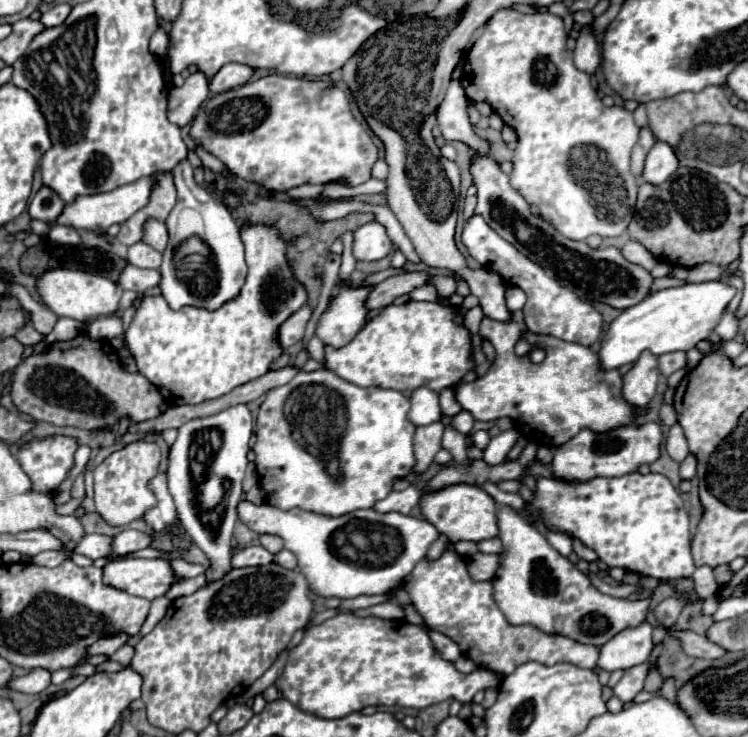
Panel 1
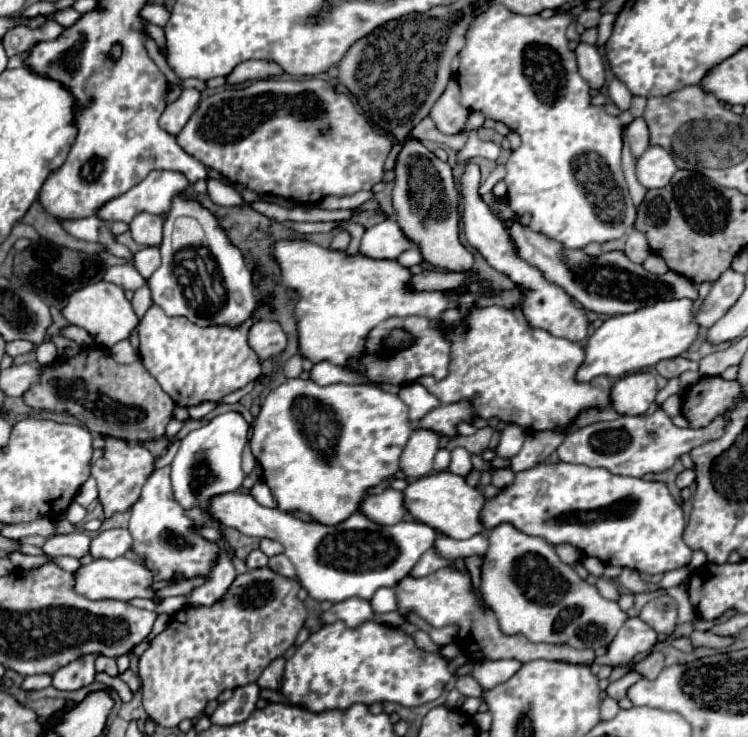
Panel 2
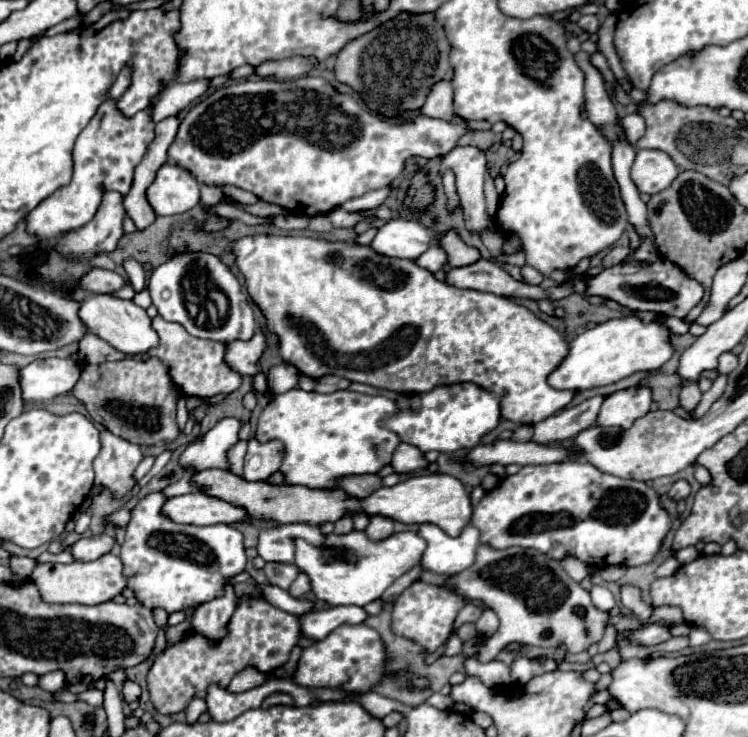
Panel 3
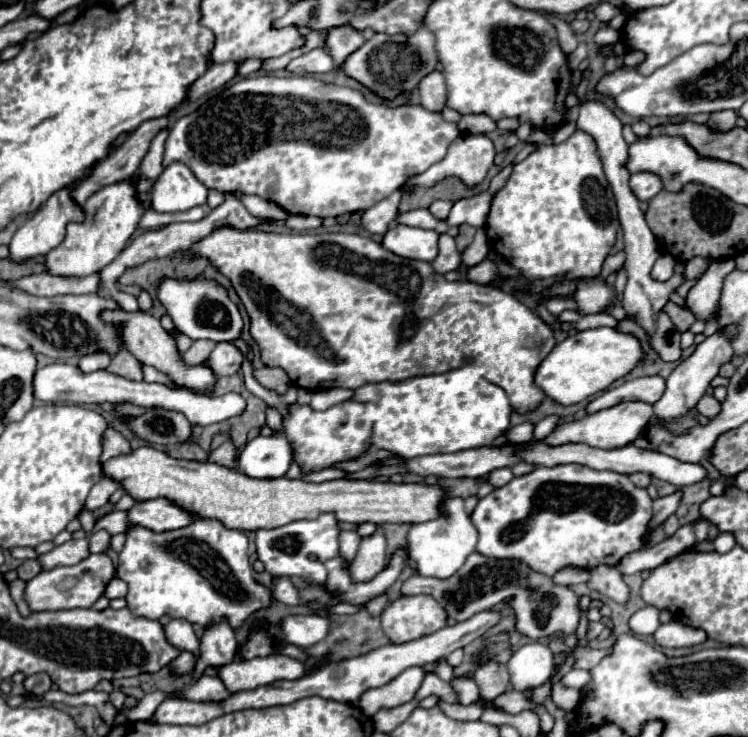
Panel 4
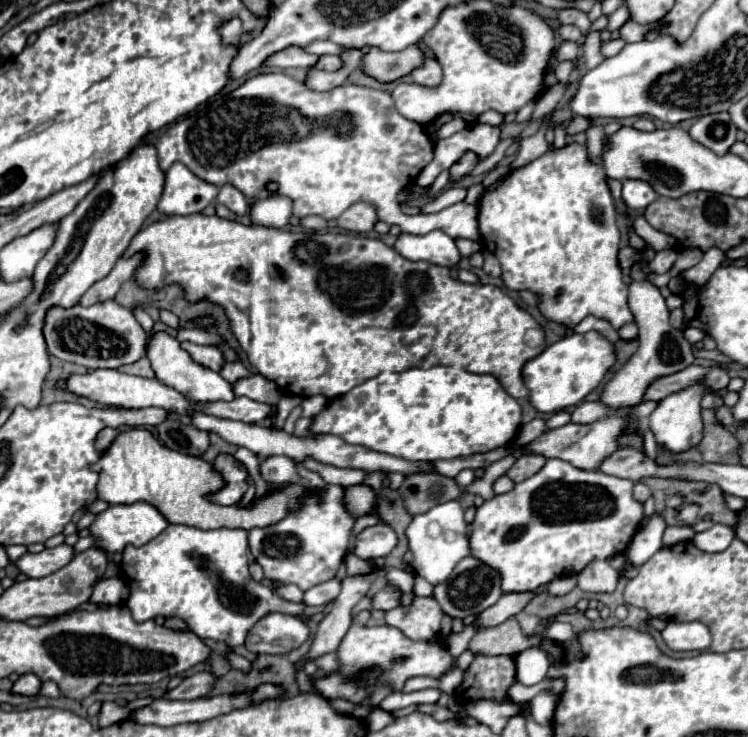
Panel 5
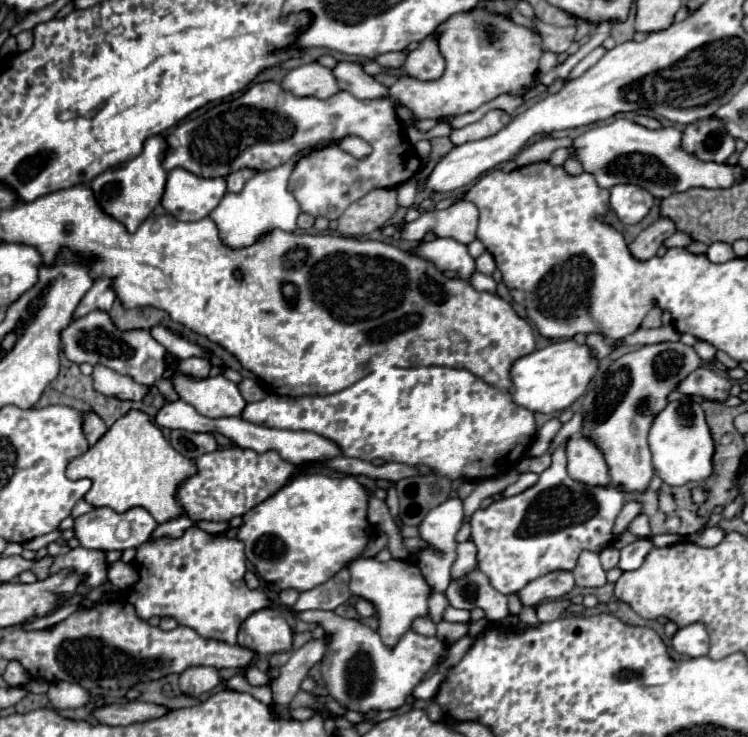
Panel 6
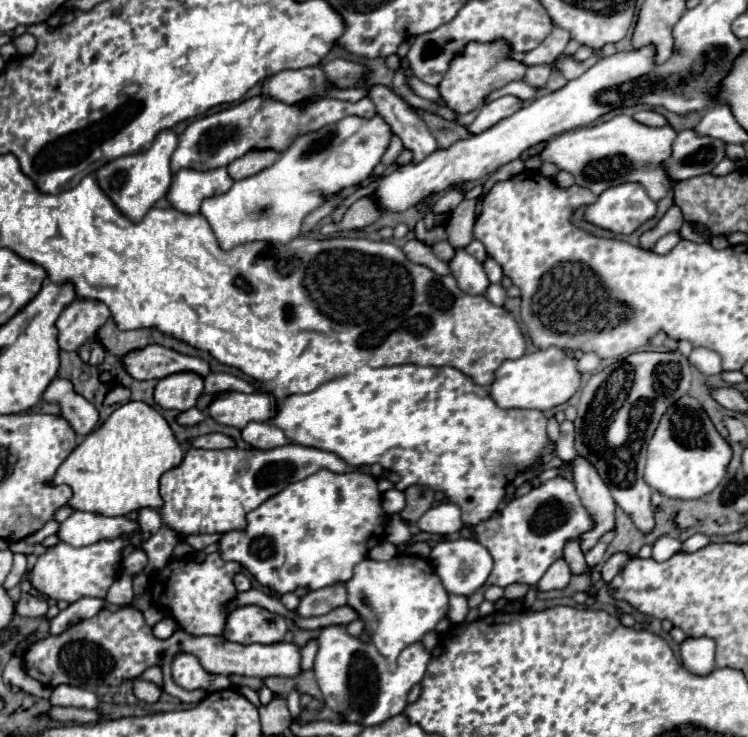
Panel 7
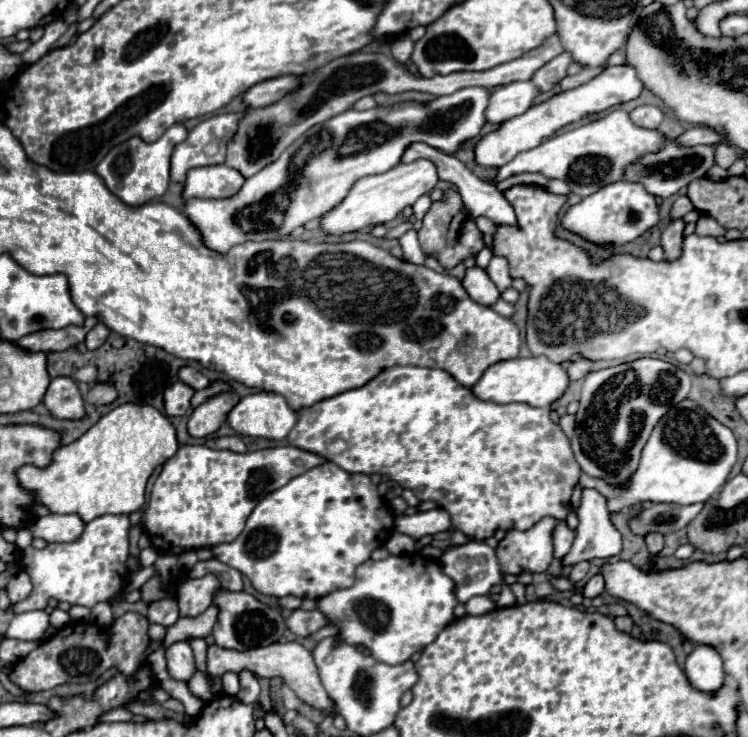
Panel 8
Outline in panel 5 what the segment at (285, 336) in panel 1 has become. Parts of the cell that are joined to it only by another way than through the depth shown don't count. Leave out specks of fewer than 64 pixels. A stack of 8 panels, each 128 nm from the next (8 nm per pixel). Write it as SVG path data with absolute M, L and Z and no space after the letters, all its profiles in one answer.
M182 342L182 348L192 356L192 360L214 372L220 372L224 366L224 354L214 346L198 346L192 342Z

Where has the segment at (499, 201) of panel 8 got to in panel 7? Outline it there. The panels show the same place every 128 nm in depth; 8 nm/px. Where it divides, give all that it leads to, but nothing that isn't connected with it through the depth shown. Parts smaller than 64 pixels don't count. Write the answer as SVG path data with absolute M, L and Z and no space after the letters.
M382 84L368 86L368 98L374 102L378 114L386 120L392 132L398 134L404 146L414 152L414 160L424 160L438 148L422 116L414 112L408 102L396 96L390 88Z

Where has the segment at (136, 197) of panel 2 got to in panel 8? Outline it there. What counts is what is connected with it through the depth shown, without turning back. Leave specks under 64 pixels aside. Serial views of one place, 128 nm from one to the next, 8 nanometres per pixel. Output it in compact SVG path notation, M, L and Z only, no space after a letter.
M226 164L192 168L186 176L182 200L190 198L228 198L244 184L244 176Z

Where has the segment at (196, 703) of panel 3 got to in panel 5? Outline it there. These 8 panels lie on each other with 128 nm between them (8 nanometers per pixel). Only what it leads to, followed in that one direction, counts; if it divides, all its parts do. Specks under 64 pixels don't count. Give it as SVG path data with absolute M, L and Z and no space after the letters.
M232 650L226 652L226 660L230 662L230 666L234 666L234 668L238 668L238 670L242 670L242 672L248 672L248 670L250 670L250 662L248 662L246 658L238 656L238 654L232 652Z

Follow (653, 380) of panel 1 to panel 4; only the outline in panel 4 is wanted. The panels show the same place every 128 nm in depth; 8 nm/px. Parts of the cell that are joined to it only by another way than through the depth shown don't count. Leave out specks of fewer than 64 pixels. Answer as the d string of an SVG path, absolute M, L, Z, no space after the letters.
M624 402L624 404L616 404L612 408L600 410L596 414L588 414L582 420L570 422L570 424L562 424L560 428L556 428L546 442L556 446L556 444L566 444L566 442L584 442L588 446L596 446L596 448L620 448L630 444L640 430L648 424L648 420L652 418L652 406L650 404L640 404L640 402Z

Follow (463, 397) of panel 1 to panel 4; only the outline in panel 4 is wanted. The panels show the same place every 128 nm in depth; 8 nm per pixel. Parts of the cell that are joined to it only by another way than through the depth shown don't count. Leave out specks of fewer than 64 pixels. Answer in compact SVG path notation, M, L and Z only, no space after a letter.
M218 228L216 232L212 232L208 238L200 240L198 244L194 244L188 250L190 256L206 256L224 276L228 276L228 280L234 284L246 312L250 314L250 336L258 342L260 352L262 352L262 362L266 366L280 366L286 370L286 374L290 376L292 384L298 384L302 388L308 390L322 390L322 388L360 388L364 384L378 384L378 382L404 382L416 376L430 376L430 374L444 374L450 372L454 368L466 366L466 364L476 364L476 368L480 368L484 372L484 378L496 386L500 386L508 398L510 404L514 408L514 412L518 414L528 414L532 410L536 410L540 406L540 402L544 400L544 392L540 392L534 384L534 373L540 365L540 360L544 360L544 356L548 352L552 352L552 348L556 346L554 334L550 330L550 326L538 318L528 306L524 306L520 300L516 300L512 294L500 290L500 288L492 288L492 286L480 286L468 280L458 280L458 282L448 282L442 274L434 272L432 266L428 262L422 260L408 260L408 258L400 258L388 250L384 250L378 242L374 242L372 238L364 238L358 234L268 234L262 230L234 230L234 228Z

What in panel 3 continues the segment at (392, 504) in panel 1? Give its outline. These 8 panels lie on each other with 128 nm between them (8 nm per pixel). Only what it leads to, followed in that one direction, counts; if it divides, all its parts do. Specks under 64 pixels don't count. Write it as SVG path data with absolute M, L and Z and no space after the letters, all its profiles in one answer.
M370 516L370 524L366 528L366 534L372 540L382 540L394 532L394 520L388 516Z

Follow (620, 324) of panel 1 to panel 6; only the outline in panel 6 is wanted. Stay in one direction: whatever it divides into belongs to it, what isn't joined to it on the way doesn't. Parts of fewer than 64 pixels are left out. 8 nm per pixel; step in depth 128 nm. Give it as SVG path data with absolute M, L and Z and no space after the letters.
M576 340L552 342L542 350L534 350L528 356L518 358L512 364L512 382L514 382L514 402L522 408L542 414L554 414L566 410L574 404L588 388L590 380L598 372L598 360L588 344L578 344Z

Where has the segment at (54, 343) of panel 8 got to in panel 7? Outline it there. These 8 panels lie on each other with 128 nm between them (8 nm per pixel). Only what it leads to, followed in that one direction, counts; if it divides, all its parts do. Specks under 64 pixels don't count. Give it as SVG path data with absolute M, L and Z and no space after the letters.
M74 300L70 306L66 306L56 322L60 348L78 350L100 330L108 316L108 306L100 304L100 300Z

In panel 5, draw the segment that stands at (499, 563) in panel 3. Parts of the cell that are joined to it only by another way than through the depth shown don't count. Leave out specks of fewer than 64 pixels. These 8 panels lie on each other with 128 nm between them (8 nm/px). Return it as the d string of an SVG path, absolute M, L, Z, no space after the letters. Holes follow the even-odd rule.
M474 556L460 560L456 570L450 574L450 578L434 586L434 598L440 604L442 612L448 614L450 618L466 618L468 614L476 614L478 610L484 610L486 606L496 604L500 596L502 596L500 572L496 572L494 568L488 568L484 562L476 560ZM384 588L382 592L378 592L374 596L374 602L372 602L372 608L378 608L378 610L392 610L400 604L400 592L396 592L396 588Z

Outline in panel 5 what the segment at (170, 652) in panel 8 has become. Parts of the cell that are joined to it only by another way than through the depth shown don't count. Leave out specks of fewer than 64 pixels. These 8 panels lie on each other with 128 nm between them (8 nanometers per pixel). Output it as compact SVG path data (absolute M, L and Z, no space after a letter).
M196 672L196 674L188 676L178 688L168 690L162 698L168 698L168 700L196 700L196 698L202 698L202 696L210 694L214 684L216 682L214 682L212 672Z

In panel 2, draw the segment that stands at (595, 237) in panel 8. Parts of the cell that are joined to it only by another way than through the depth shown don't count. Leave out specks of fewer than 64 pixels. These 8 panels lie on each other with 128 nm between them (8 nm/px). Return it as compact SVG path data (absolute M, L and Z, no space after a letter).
M650 146L636 160L636 176L644 188L662 188L670 182L676 172L674 158L668 150L660 146Z

